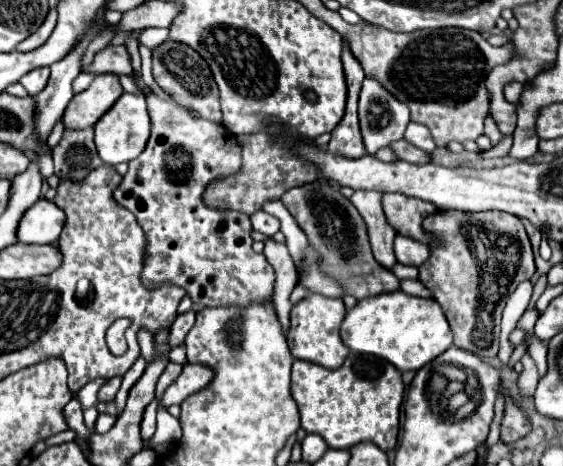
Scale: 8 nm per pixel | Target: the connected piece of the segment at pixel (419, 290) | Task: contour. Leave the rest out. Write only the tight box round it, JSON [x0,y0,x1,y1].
[401,280,433,298]

